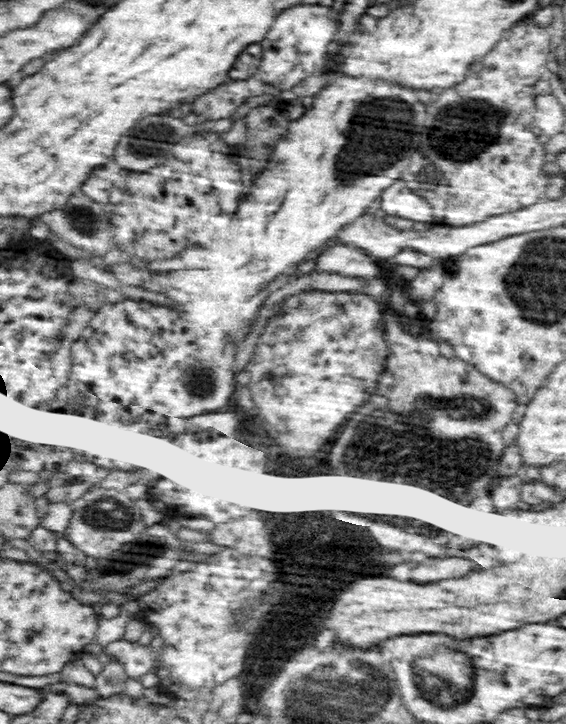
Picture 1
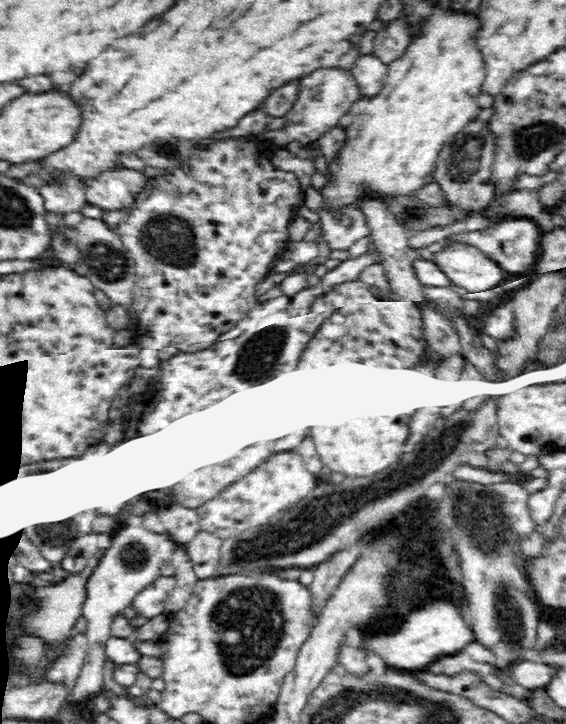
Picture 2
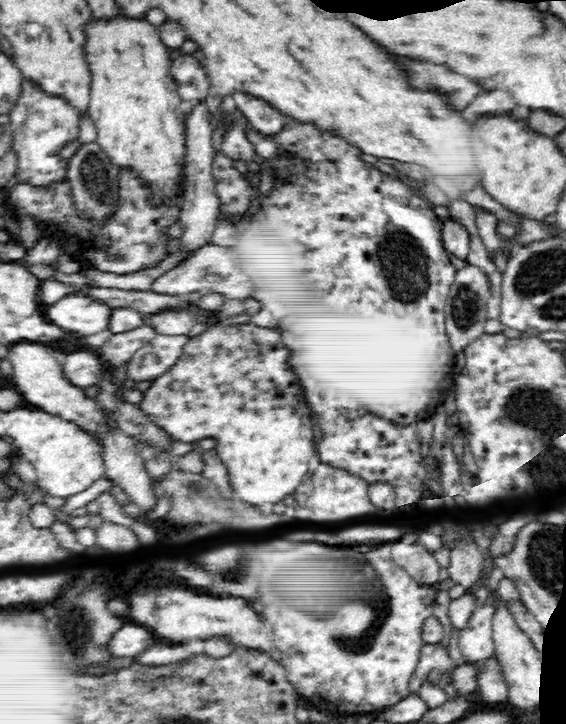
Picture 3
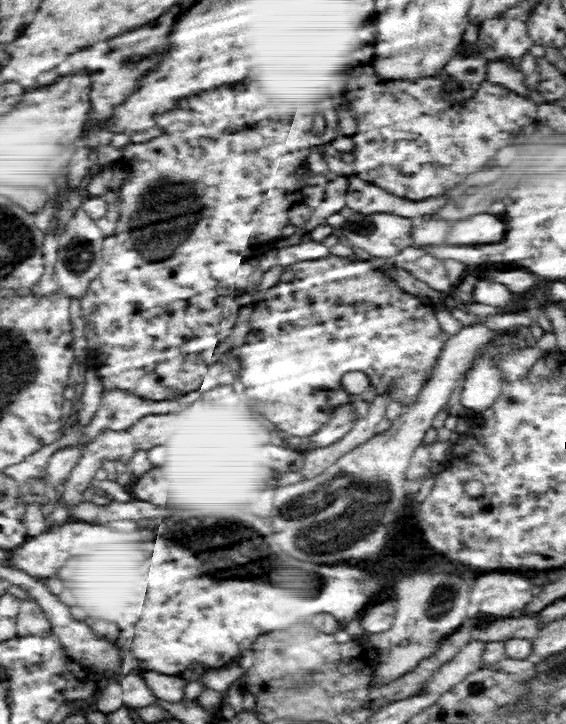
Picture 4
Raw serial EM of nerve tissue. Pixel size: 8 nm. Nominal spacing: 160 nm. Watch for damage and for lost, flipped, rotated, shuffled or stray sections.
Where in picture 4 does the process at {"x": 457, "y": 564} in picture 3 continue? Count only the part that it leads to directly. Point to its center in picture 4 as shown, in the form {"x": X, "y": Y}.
{"x": 44, "y": 556}

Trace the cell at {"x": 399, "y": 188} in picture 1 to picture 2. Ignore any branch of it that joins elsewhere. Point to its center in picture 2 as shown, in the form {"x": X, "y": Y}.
{"x": 466, "y": 267}

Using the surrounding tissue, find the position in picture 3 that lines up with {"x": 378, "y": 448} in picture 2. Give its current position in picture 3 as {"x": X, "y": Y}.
{"x": 239, "y": 472}

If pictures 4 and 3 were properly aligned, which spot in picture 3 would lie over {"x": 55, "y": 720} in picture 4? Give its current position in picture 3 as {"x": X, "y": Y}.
{"x": 480, "y": 715}

